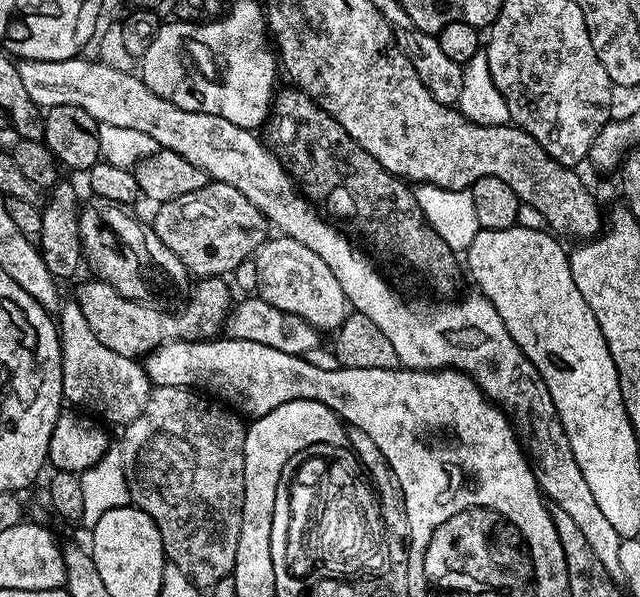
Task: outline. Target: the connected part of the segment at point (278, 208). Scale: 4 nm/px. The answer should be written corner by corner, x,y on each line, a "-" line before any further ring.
76,57
65,61
18,60
17,66
21,73
21,81
25,84
29,97
41,109
57,105
77,105
85,109
85,113
89,113
89,117
93,117
100,124
133,129
153,137
153,141
157,141
160,149
181,153
185,161
193,161
197,169
205,169
205,173
214,182
233,185
233,189
240,191
249,201
253,201
253,205
257,205
257,209
261,209
261,213
267,216
268,224
274,230
276,227
276,232
287,235
293,241
301,241
301,245
313,249
313,253
317,253
317,257
321,257
321,261
325,261
325,265
333,269
333,277
341,281
341,289
345,289
348,304
365,317
369,317
381,329
381,333
389,337
399,358
399,366
407,368
408,371
442,371
444,369
461,371
483,390
484,395
492,403
509,413
516,435
525,444
525,454
535,472
540,491
554,506
565,509
565,513
569,513
570,519
580,527
585,541
589,541
589,549
593,549
595,556
601,560
601,565
609,569
609,575
616,581
622,580
620,550
624,539
602,515
597,500
593,497
593,492
589,490
585,476
581,473
581,465
577,465
577,457
573,457
573,449
563,428
563,420
559,418
557,409
553,405
553,397
549,397
547,380
541,377
541,373
537,373
533,361
525,357
517,341
513,341
507,323
501,321
498,307
494,307
482,293
467,295
464,299
453,300
452,303
415,304
402,299
387,284
386,277
375,268
374,261
361,248
354,247
334,227
336,226
334,222
324,218
321,211
321,216
319,216
319,211
315,208
318,206
303,194
295,180
292,179
291,172
271,152
266,142
260,136
259,139
255,136
258,134
254,130
233,125
233,121
225,121
225,117
213,117
213,113
193,113
189,109
181,109
181,105
173,105
173,101
165,101
165,97
153,93
153,89
149,89
149,85
145,85
145,81
138,74
130,75
129,72
122,71
119,67
110,67
107,63
94,63
91,59
83,58

